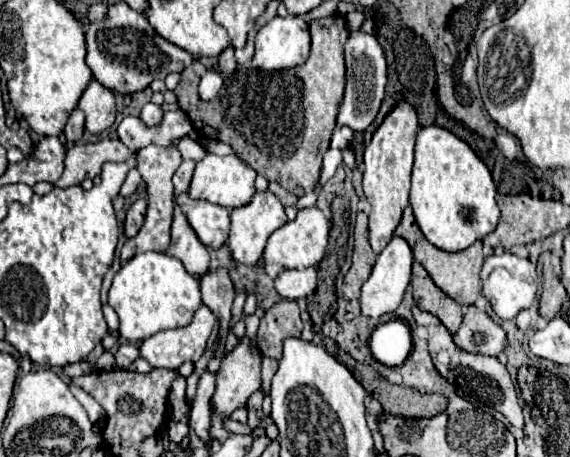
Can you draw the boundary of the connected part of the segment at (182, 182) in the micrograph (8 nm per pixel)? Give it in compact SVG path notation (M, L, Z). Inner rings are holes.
M184 159L180 163L180 167L176 169L176 173L174 173L174 193L176 195L188 191L188 185L190 185L190 179L192 179L192 173L194 173L194 167L196 167L196 161Z

